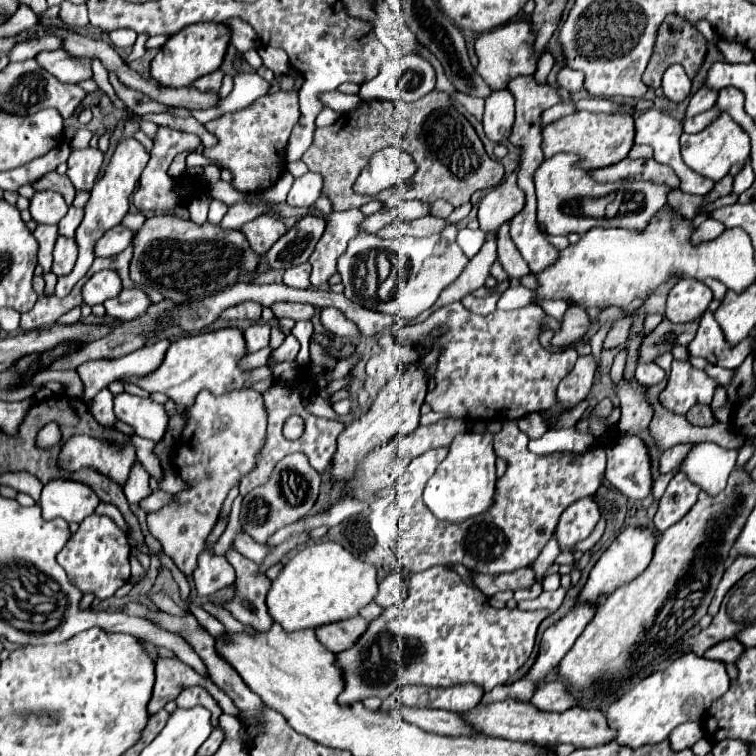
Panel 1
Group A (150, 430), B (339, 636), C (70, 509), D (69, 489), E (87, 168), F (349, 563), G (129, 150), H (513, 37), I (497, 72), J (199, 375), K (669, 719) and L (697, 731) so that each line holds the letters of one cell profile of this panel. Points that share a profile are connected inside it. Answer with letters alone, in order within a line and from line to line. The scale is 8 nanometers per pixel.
A
B
C D
E
F
G
H I
J
K
L

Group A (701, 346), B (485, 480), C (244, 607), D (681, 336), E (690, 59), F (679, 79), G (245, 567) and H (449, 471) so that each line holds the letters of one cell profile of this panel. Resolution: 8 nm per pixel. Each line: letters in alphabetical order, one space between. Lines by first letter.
A
B H
C G
D
E
F

